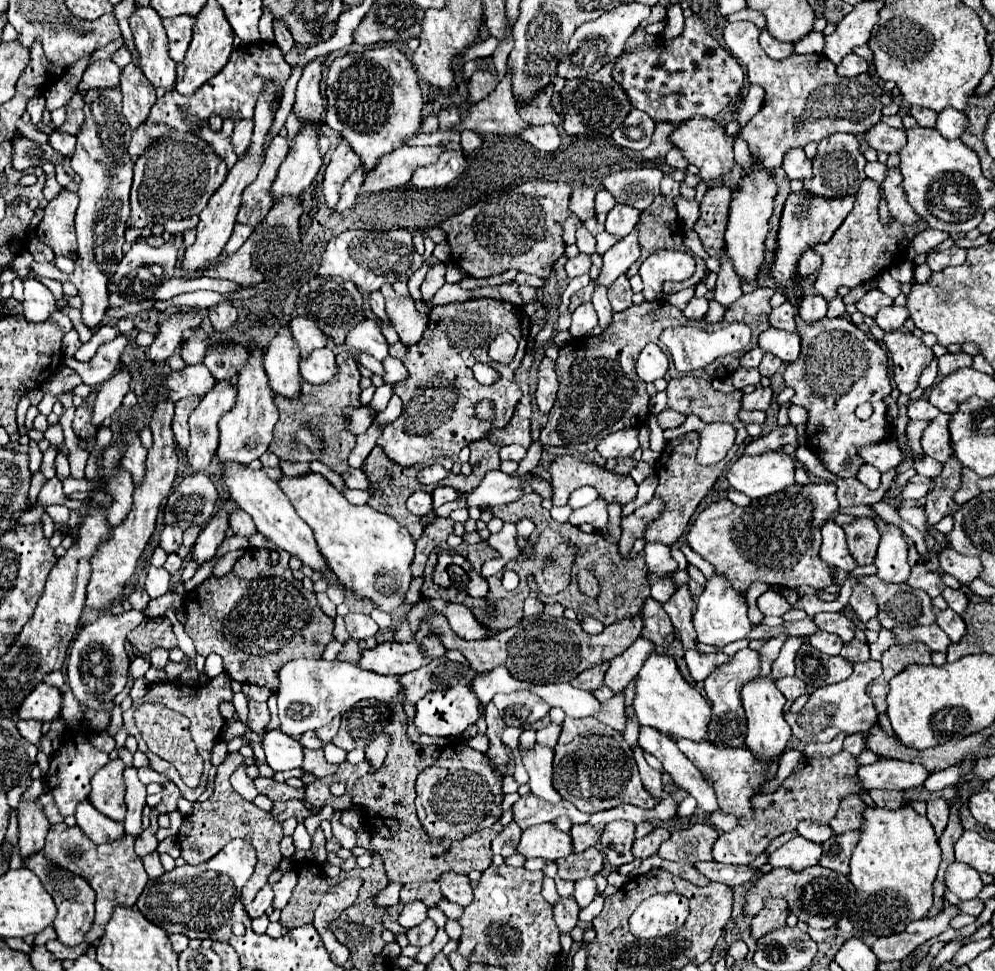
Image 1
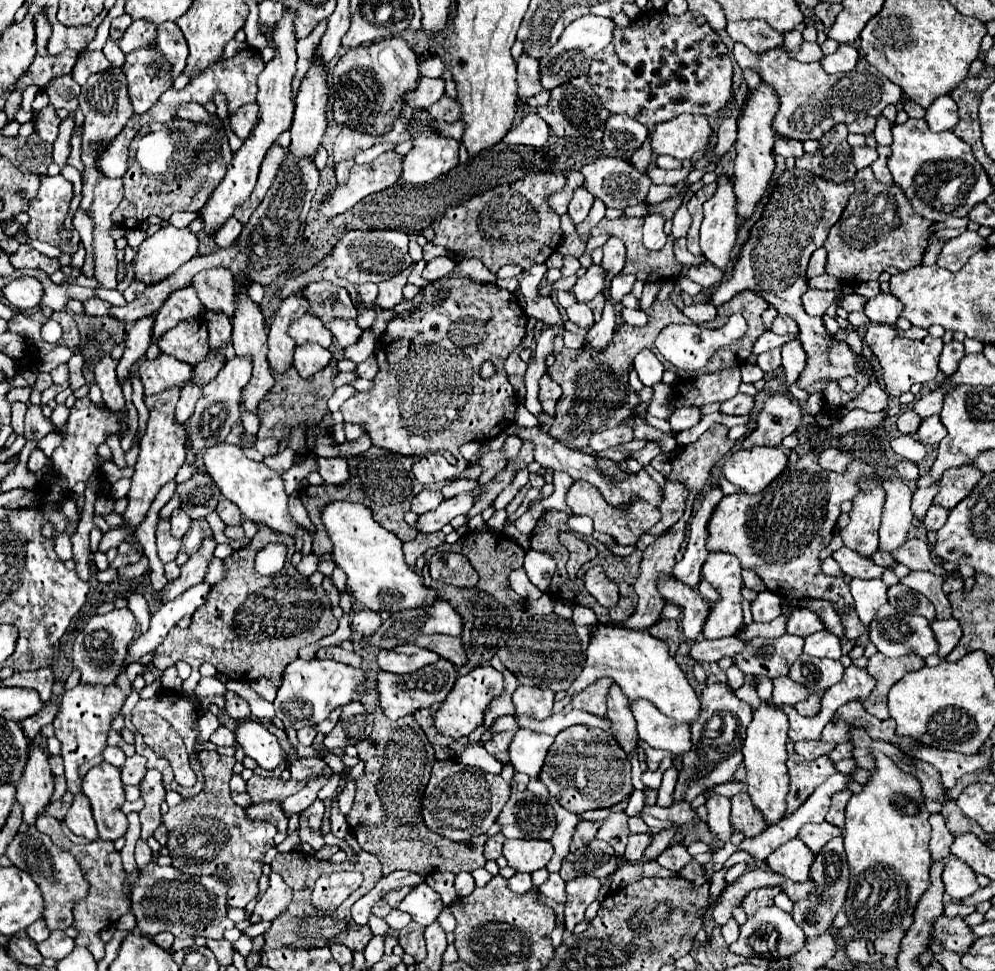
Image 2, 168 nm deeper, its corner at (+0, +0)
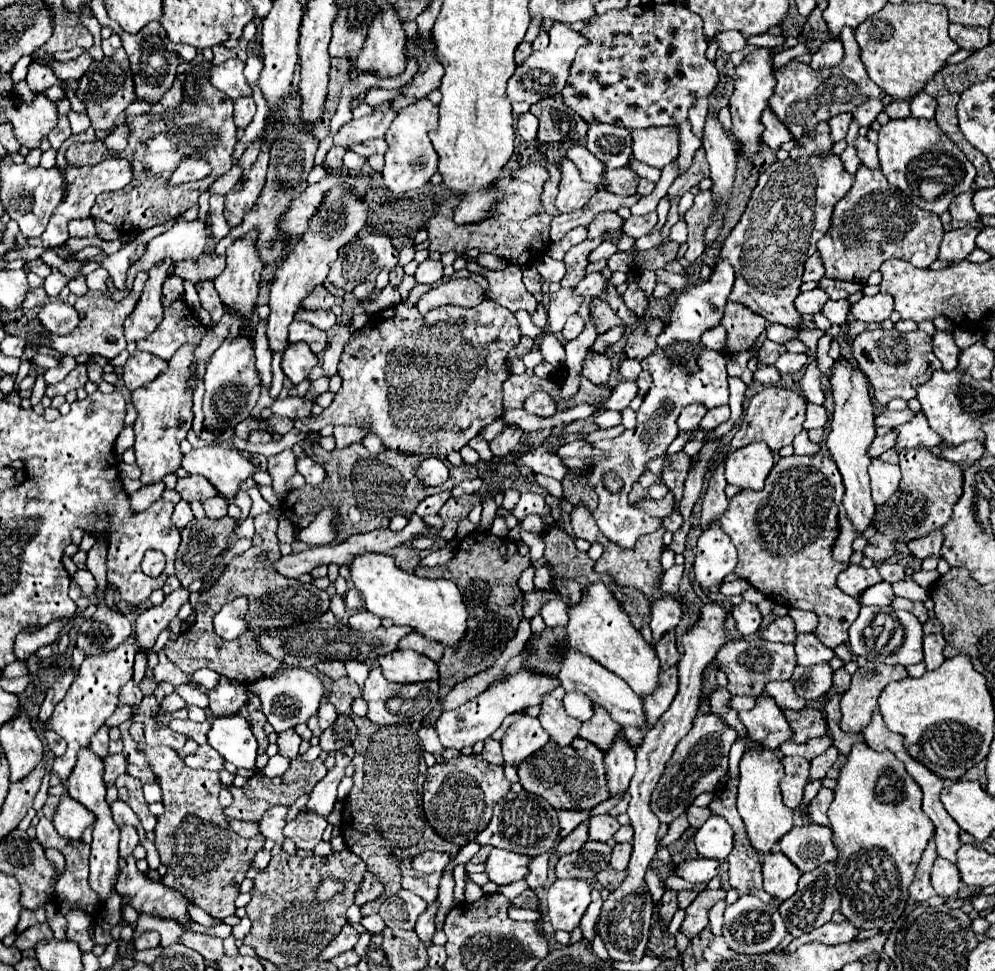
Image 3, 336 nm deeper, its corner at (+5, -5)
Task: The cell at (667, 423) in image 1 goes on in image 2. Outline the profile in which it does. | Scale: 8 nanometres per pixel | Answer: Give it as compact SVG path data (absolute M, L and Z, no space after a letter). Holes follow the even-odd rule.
M680 407L672 413L670 427L672 427L672 431L678 433L678 431L684 431L684 429L690 429L690 427L698 425L700 417L702 417L702 413L700 413L698 407Z

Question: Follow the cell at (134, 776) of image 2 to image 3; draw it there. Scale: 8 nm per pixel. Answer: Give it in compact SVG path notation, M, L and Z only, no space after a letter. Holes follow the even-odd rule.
M113 754L113 756L107 756L105 760L105 782L107 784L115 784L117 776L125 774L127 772L127 758L123 754Z

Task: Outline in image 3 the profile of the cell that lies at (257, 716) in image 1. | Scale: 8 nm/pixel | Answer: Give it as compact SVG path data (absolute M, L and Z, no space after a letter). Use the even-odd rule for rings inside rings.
M224 676L220 677L219 684L209 692L209 708L213 710L213 716L239 714L239 710L245 704L247 704L245 684L233 682Z

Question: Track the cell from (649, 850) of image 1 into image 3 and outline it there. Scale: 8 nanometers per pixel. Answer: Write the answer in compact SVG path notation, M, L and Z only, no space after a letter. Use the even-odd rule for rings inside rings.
M615 844L613 846L613 854L611 854L611 866L615 870L627 870L627 864L629 864L629 856L633 852L633 846L631 844Z

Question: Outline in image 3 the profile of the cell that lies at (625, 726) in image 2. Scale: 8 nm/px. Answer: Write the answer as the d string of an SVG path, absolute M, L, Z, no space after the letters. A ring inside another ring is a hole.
M625 732L617 734L613 748L609 748L609 752L605 754L605 766L607 766L607 786L611 796L627 792L635 772L635 750L625 740Z

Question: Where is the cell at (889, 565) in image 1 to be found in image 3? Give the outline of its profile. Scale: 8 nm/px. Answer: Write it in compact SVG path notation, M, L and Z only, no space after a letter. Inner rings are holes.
M875 458L869 466L869 476L871 476L873 502L877 508L881 508L893 496L893 492L897 492L897 488L899 488L899 482L901 482L899 466L887 464L887 462Z

